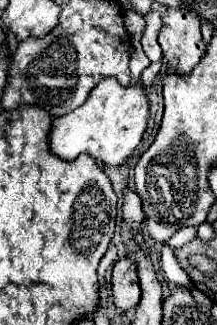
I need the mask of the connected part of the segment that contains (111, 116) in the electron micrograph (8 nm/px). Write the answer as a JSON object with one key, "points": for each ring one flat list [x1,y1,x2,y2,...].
{"points":[[104,78,90,92,90,98,82,106,52,122,50,150,66,162,74,160,80,154,88,154,100,164,120,166,140,144,142,134,146,130,148,114,150,114,150,100,142,84,124,88,118,84,116,78]]}

